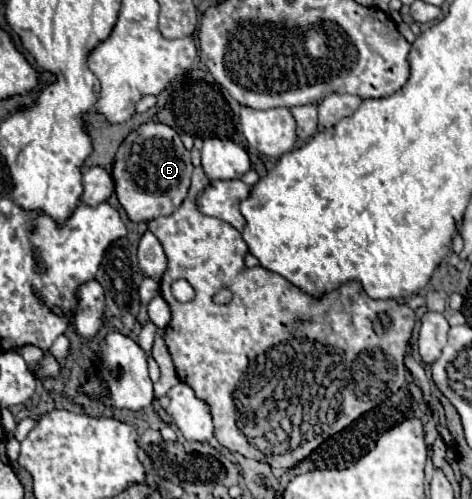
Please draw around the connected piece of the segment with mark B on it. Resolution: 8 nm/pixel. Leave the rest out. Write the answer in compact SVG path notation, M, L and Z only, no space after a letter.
M147 122L135 128L117 150L113 164L115 194L119 198L119 204L125 208L129 220L149 222L157 216L171 214L181 206L189 190L191 172L191 156L189 150L183 146L179 134L167 124Z

